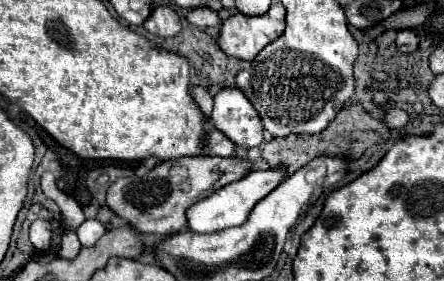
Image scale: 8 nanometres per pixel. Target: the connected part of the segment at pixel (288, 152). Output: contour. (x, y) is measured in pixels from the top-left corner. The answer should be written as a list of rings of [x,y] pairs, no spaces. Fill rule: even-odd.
[[[355,103],[355,111],[353,111],[353,105],[343,107],[337,113],[337,119],[333,119],[333,123],[317,135],[287,135],[281,139],[275,137],[267,141],[261,157],[271,169],[285,167],[285,175],[289,177],[297,169],[301,169],[305,163],[309,163],[313,157],[321,157],[321,155],[333,155],[333,157],[345,159],[345,163],[355,163],[371,145],[383,143],[387,139],[389,139],[389,129],[381,121],[369,117],[369,113],[361,107],[361,103]]]

